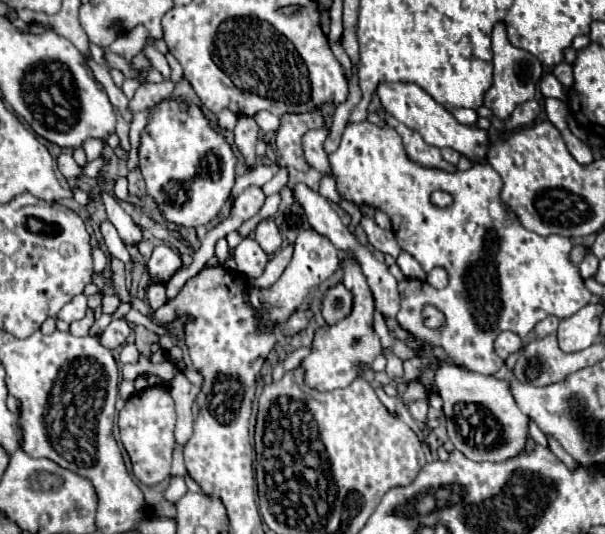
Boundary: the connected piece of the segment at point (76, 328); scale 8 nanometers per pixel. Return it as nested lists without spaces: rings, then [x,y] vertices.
[[[87,310],[87,314],[85,314],[83,320],[77,320],[77,322],[71,324],[71,334],[73,336],[87,336],[89,328],[93,326],[93,322],[95,322],[95,312]]]

